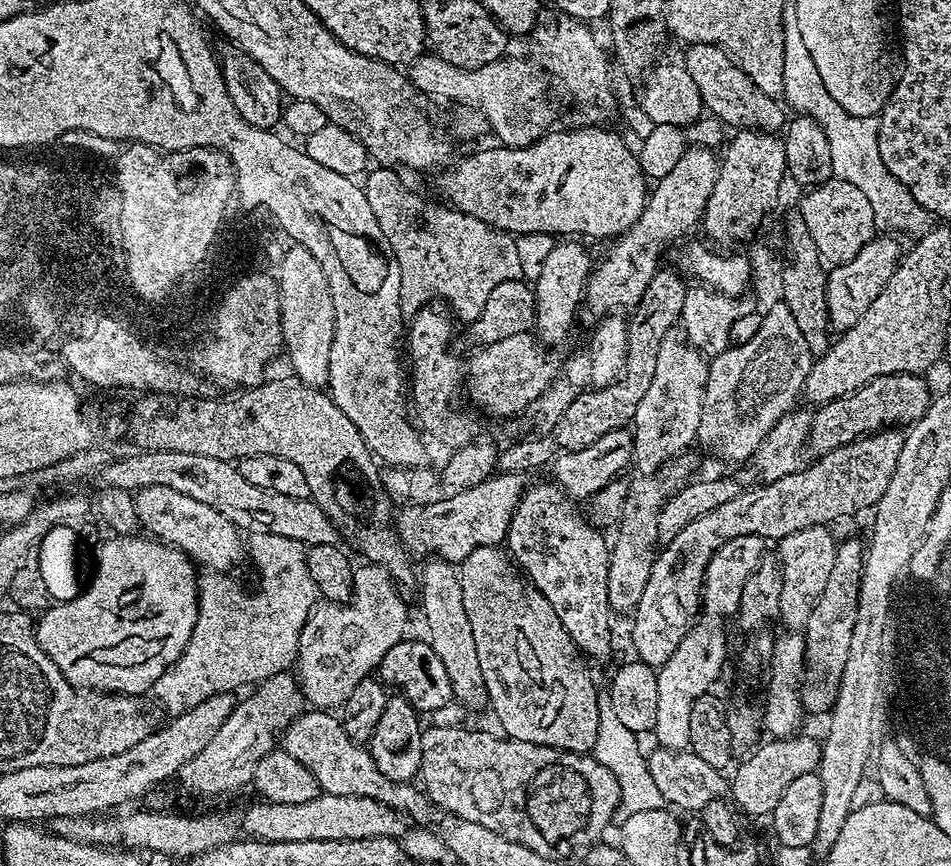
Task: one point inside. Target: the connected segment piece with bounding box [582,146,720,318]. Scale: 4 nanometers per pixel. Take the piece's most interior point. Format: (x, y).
(677, 204)

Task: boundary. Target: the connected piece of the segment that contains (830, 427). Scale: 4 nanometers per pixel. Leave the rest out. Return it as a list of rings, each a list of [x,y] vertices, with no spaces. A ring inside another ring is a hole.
[[[919,373],[884,375],[882,378],[872,379],[866,386],[848,396],[819,405],[813,413],[806,446],[807,455],[819,460],[842,445],[891,427],[894,425],[892,423],[904,424],[903,426],[916,423],[931,404],[932,390],[929,390],[923,380]]]

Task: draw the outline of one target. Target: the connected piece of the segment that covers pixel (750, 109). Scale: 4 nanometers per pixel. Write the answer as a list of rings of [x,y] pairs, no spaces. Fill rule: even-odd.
[[[693,44],[687,51],[683,67],[694,78],[704,108],[712,111],[709,113],[721,125],[730,126],[732,130],[755,129],[769,134],[779,133],[779,128],[781,131],[785,127],[786,115],[781,101],[775,96],[762,94],[762,90],[754,86],[752,79],[721,48],[714,44]]]

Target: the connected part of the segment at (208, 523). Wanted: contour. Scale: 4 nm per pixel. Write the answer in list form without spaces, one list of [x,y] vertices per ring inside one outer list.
[[[146,486],[145,488],[138,488],[134,493],[134,497],[139,527],[143,529],[145,533],[151,534],[155,539],[163,543],[170,544],[172,547],[180,549],[180,551],[185,552],[193,561],[196,561],[201,565],[203,565],[202,563],[206,564],[208,566],[206,567],[207,569],[215,570],[217,573],[224,574],[228,572],[227,568],[232,568],[240,559],[245,559],[246,544],[243,539],[240,541],[241,533],[222,514],[218,514],[218,510],[210,510],[210,506],[204,505],[203,502],[198,502],[194,498],[186,498],[186,494],[178,494],[178,490],[172,490],[170,486]]]

